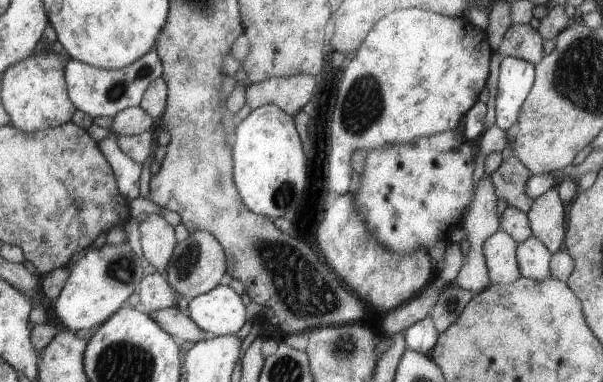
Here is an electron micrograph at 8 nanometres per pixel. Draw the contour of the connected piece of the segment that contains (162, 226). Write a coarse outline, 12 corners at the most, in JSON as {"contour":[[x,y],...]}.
{"contour":[[162,215],[138,221],[145,259],[164,272],[178,241]]}

